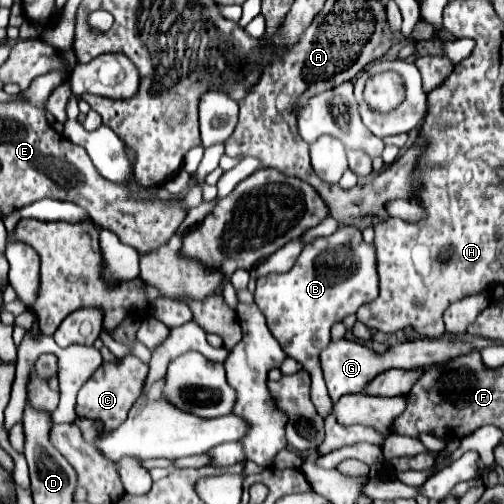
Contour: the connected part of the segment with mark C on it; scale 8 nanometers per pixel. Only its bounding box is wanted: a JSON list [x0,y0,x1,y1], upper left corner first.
[76,355,148,433]

